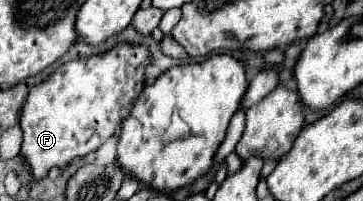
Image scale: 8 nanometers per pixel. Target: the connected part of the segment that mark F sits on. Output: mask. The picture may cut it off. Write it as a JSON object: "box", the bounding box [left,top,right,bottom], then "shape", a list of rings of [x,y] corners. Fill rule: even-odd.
{"box":[19,44,149,180],"shape":[[[117,44],[105,54],[65,62],[45,82],[41,82],[29,92],[19,118],[19,126],[23,130],[21,156],[29,164],[35,180],[45,178],[51,168],[61,168],[75,158],[83,158],[89,152],[95,152],[109,136],[115,134],[115,130],[121,126],[121,120],[129,114],[133,98],[137,98],[145,88],[143,78],[147,64],[149,64],[149,50],[145,46]]]}

